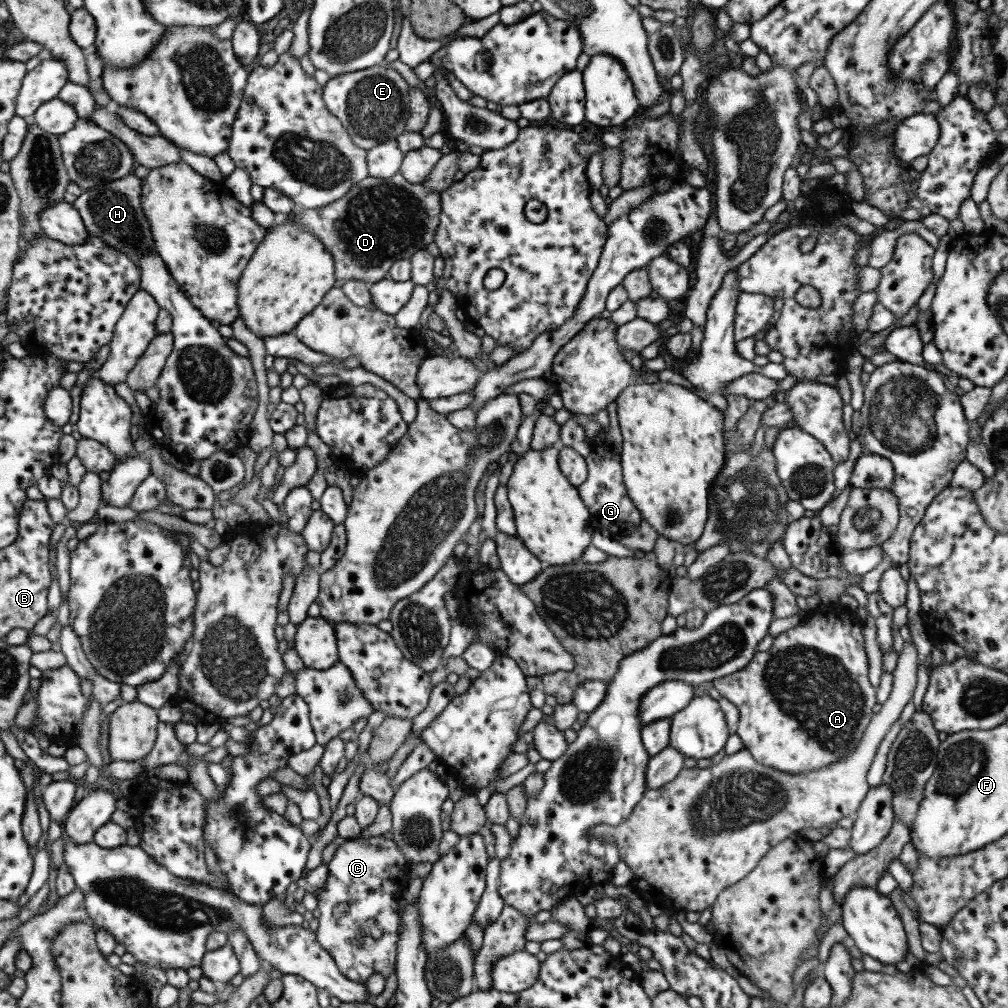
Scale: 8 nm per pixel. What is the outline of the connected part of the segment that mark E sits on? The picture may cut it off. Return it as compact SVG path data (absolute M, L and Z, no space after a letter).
M375 65L329 77L322 86L322 101L325 108L340 120L351 142L357 148L369 150L376 143L394 140L404 132L409 114L409 89L392 67Z

